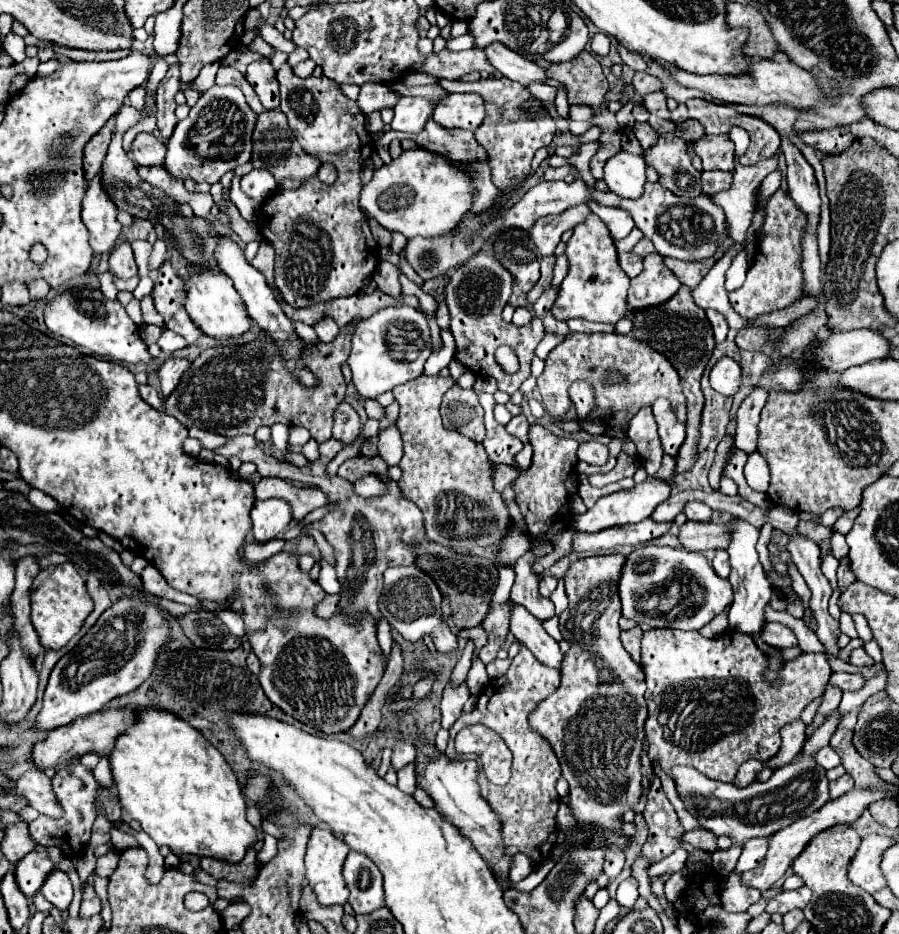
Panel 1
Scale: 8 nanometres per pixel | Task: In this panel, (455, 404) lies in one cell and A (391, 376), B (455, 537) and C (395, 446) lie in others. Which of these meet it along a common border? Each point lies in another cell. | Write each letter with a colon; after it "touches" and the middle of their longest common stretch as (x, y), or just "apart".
A: apart
B: touches (450, 429)
C: apart

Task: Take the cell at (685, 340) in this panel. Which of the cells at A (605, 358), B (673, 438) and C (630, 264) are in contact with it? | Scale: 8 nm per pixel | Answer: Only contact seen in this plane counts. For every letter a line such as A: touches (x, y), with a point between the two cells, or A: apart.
A: touches (671, 365)
B: touches (684, 439)
C: apart

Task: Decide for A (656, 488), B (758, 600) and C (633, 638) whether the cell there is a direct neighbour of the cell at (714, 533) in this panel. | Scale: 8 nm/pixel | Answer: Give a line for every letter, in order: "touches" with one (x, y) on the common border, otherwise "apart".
A: apart
B: touches (727, 536)
C: apart

